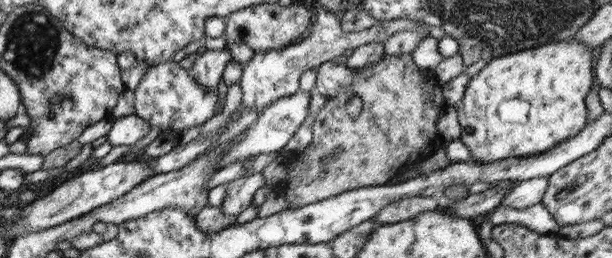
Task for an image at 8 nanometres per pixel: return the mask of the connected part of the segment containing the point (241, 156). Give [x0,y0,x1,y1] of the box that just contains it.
[210,89,313,171]

